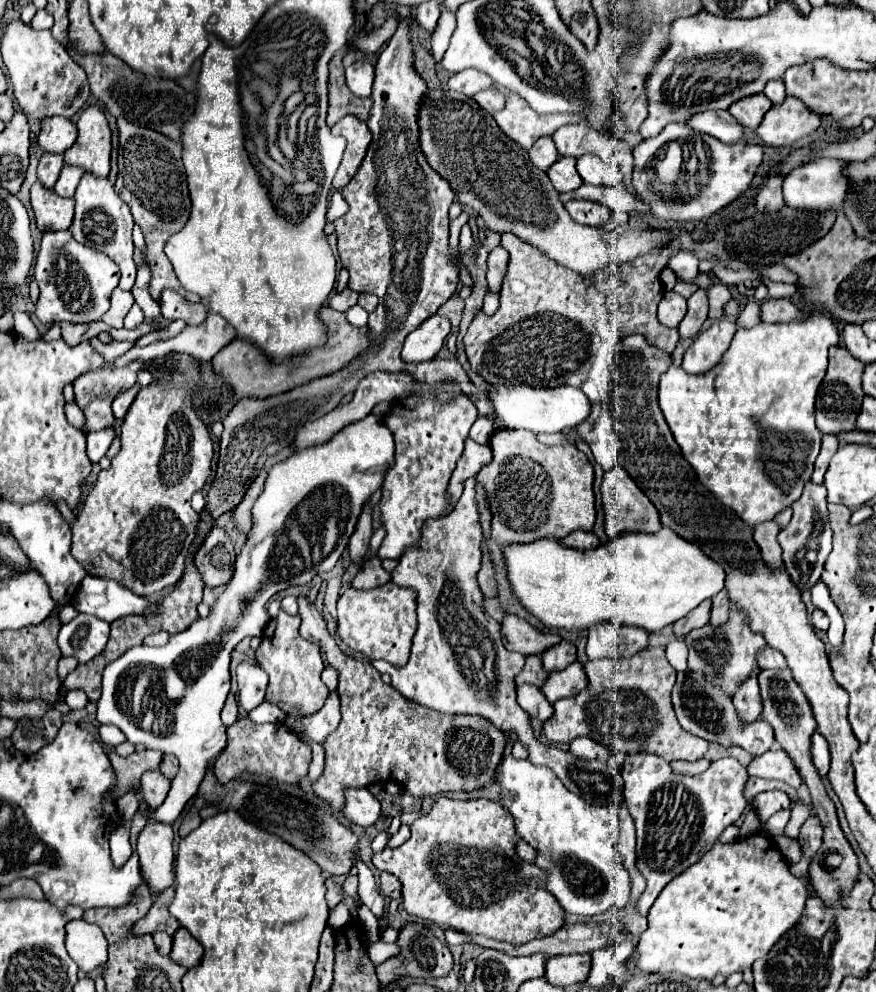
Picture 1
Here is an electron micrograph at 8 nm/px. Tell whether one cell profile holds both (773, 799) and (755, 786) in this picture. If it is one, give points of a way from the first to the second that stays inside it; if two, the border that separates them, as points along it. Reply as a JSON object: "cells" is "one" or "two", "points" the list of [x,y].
{"cells":"two","points":[[750,804],[758,794],[768,792],[768,790],[786,792],[793,804]]}

